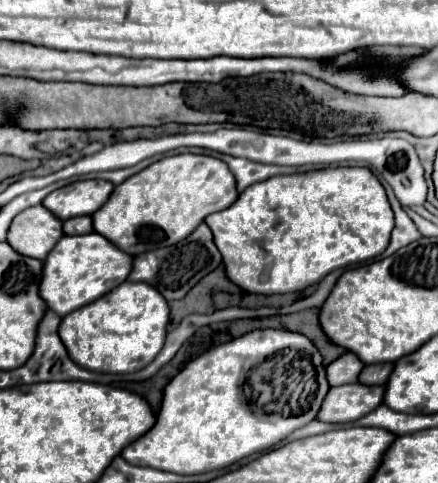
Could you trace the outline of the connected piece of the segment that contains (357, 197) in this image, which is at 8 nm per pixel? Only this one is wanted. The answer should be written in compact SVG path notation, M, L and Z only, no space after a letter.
M322 168L304 174L274 176L266 182L248 186L230 208L210 214L206 224L224 258L226 276L246 292L268 296L304 290L318 284L336 268L380 256L390 242L394 212L390 210L384 186L368 168Z

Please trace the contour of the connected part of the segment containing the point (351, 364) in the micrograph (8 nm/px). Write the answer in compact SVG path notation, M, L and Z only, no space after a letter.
M346 352L338 360L334 360L330 366L326 366L326 376L330 386L352 384L352 382L358 382L358 374L362 372L362 368L364 368L362 360L356 354Z

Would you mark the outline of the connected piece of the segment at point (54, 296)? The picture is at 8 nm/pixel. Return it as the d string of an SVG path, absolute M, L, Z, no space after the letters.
M92 232L84 236L62 236L60 242L50 250L44 260L40 296L58 316L66 316L72 310L78 310L112 288L120 286L132 270L132 256L124 254L120 248L110 244L104 236Z

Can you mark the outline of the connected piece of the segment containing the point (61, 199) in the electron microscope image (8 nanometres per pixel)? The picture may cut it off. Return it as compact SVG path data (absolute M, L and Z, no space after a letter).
M78 180L54 190L44 198L42 204L60 220L68 220L100 210L110 198L112 190L114 184L106 180Z

